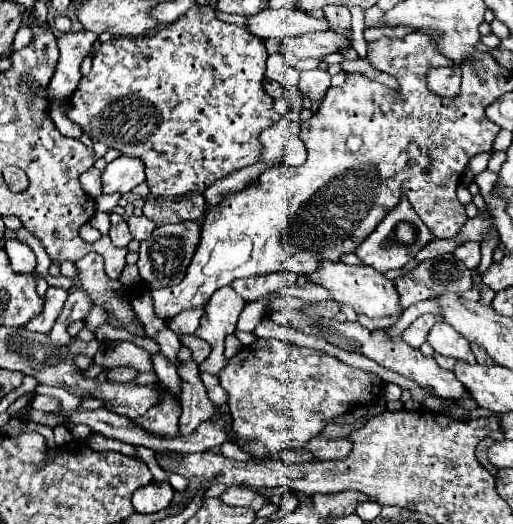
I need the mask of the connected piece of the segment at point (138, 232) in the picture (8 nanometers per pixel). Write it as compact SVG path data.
M132 216L132 218L128 218L128 226L130 226L130 232L132 232L132 238L138 240L138 242L150 238L150 234L156 228L156 224L152 220L148 220L146 216L140 216L140 218Z

